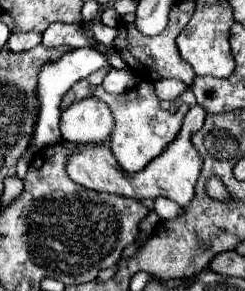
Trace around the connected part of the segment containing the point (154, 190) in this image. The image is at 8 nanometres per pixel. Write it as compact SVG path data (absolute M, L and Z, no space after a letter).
M192 106L188 110L188 114L182 120L182 128L178 132L178 136L174 138L174 142L170 142L170 146L164 148L164 152L160 156L156 156L142 172L138 174L124 174L124 170L118 166L112 150L108 144L84 144L78 146L76 150L72 150L72 154L66 160L66 172L70 176L70 180L74 180L80 186L86 186L90 190L102 190L102 192L110 192L110 194L118 194L118 196L126 196L126 198L172 198L174 202L178 202L180 206L186 206L186 202L192 202L194 198L194 186L196 180L200 176L202 170L202 158L198 154L198 150L192 144L192 134L202 128L202 122L206 118L206 112L202 110L202 106Z

